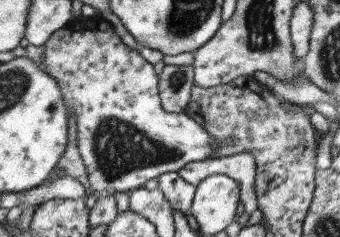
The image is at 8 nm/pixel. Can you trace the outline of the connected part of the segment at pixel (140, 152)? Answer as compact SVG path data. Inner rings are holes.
M102 16L75 20L52 34L43 44L42 60L38 61L38 65L56 79L68 116L70 120L72 117L76 119L78 151L82 155L92 192L96 194L102 190L130 192L138 189L160 174L177 172L185 164L210 159L210 154L218 148L216 139L186 112L176 114L162 108L159 75L154 65L138 51L130 50Z

